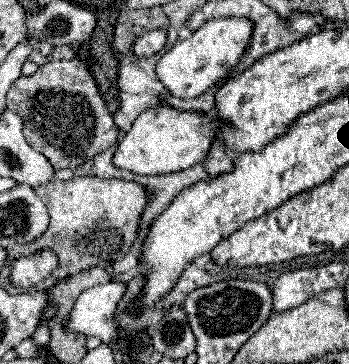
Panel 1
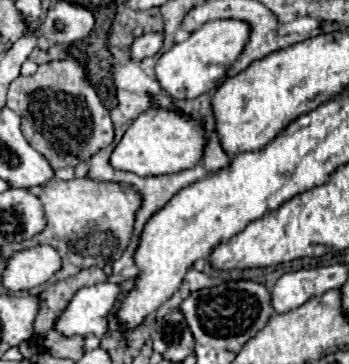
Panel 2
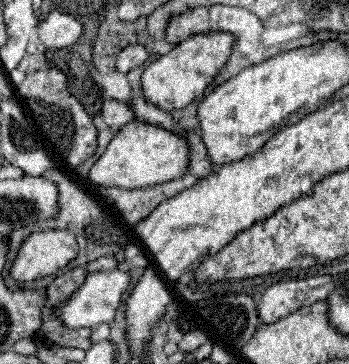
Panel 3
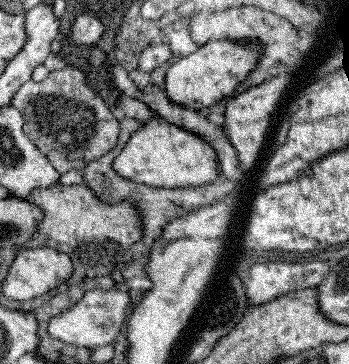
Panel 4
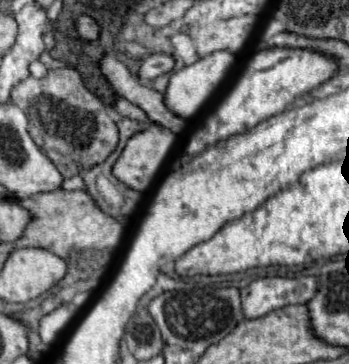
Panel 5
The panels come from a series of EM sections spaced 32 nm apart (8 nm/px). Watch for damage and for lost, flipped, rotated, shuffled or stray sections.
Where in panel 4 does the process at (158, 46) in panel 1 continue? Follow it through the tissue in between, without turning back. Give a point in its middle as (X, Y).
(157, 55)

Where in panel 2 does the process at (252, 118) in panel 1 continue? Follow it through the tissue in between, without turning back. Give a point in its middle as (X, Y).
(250, 110)

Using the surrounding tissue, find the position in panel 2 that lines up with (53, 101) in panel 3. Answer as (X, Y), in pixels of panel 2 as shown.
(66, 91)

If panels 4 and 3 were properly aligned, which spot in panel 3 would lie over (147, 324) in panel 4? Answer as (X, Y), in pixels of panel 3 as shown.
(139, 302)

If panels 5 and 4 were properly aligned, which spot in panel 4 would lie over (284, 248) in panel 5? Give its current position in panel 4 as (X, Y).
(291, 236)

